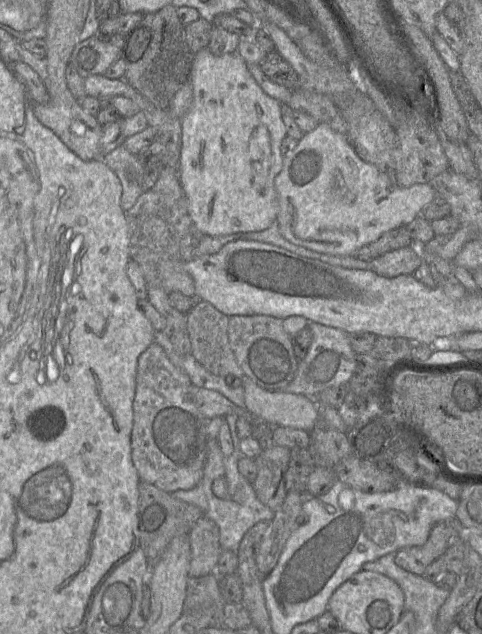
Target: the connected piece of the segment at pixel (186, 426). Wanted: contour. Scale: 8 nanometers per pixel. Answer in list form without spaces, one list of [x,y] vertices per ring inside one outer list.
[[[153,342],[139,356],[133,398],[131,457],[140,481],[153,484],[168,493],[193,489],[203,477],[207,457],[207,420],[190,400],[191,386],[189,376],[170,361],[159,344]]]

